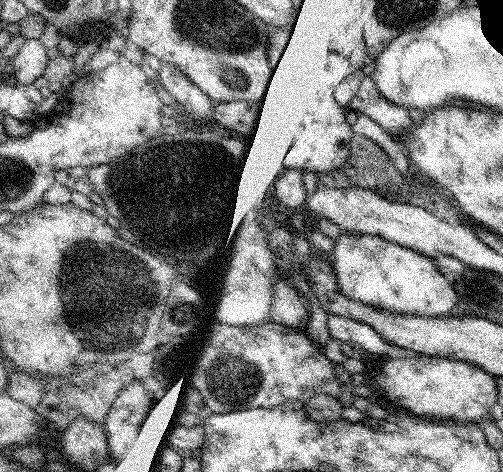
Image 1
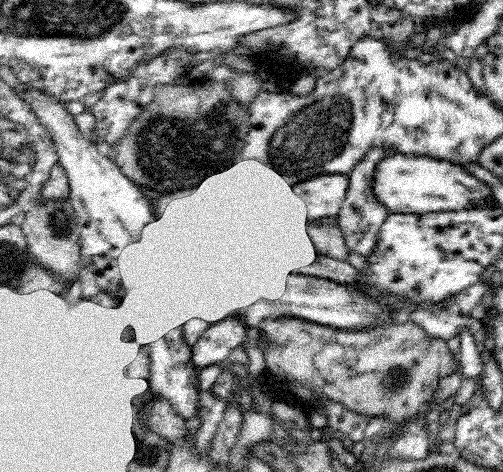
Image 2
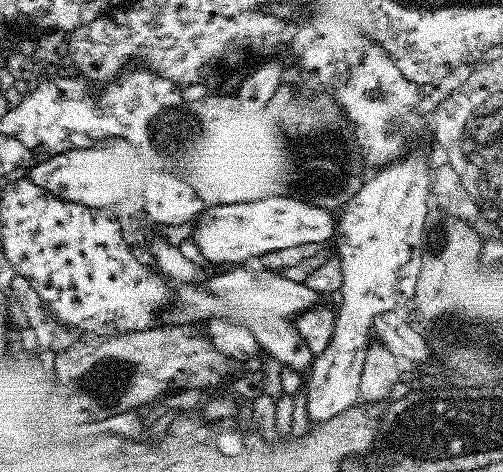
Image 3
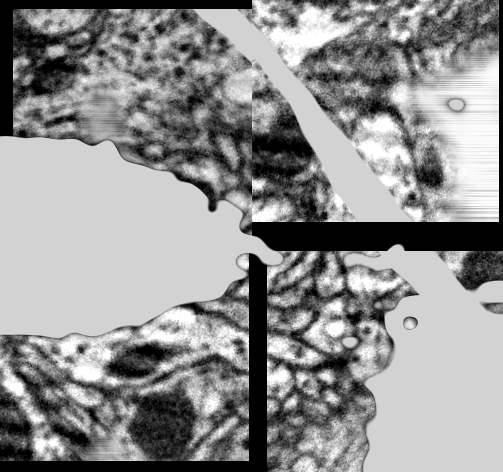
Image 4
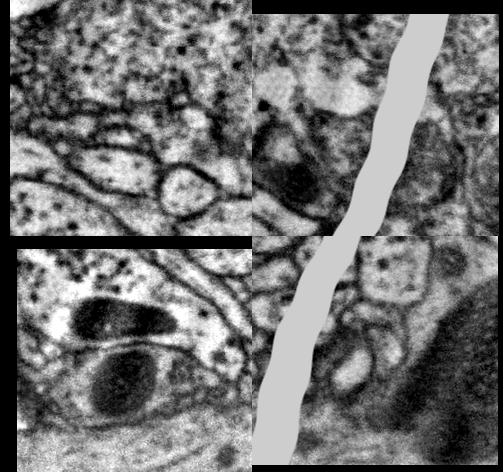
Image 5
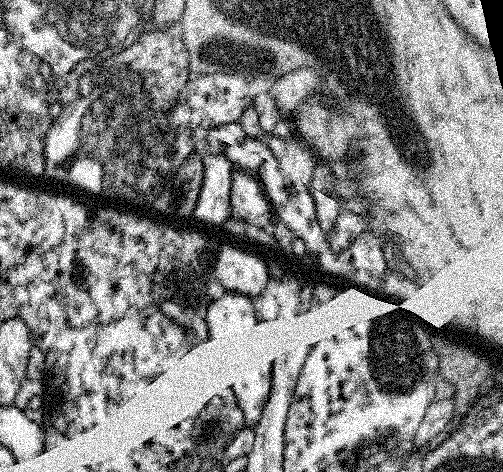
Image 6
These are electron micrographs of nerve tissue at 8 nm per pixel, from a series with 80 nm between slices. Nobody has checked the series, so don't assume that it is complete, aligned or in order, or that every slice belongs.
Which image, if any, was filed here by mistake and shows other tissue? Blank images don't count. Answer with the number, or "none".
1

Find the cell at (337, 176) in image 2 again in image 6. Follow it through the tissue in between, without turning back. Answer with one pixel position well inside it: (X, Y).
(239, 264)

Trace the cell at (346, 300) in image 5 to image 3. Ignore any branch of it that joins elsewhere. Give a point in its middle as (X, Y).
(317, 326)

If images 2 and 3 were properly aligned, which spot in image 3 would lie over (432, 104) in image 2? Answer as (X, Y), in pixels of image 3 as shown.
(59, 108)

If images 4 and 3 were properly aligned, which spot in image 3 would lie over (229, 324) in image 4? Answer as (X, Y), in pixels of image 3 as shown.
(216, 310)

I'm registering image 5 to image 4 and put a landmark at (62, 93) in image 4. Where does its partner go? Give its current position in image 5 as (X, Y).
(136, 13)

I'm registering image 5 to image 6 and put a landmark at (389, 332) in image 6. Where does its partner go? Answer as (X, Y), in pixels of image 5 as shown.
(122, 319)

